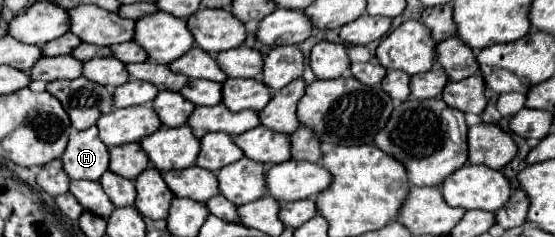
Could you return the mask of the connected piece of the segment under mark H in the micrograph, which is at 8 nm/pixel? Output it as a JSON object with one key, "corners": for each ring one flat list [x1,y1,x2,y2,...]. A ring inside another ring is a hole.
{"corners":[[95,126,81,132,71,130,61,162,71,180,99,180,107,172,109,152,99,140]]}

